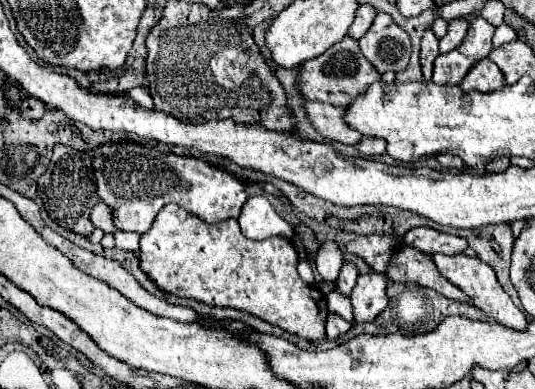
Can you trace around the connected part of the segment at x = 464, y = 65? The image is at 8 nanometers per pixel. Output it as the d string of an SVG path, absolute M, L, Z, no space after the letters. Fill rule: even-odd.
M472 18L468 28L468 34L464 42L452 50L450 54L438 54L434 60L434 82L436 84L458 84L468 70L490 50L492 46L492 34L494 26L490 26L484 18Z

